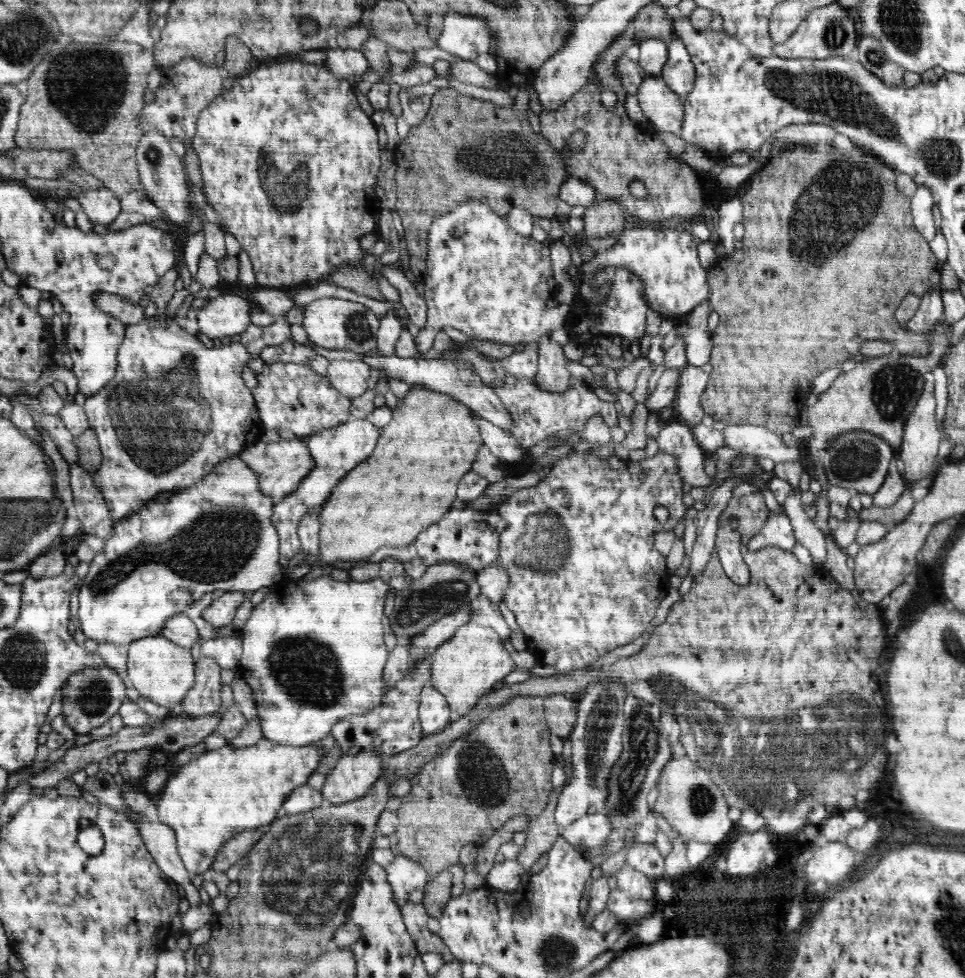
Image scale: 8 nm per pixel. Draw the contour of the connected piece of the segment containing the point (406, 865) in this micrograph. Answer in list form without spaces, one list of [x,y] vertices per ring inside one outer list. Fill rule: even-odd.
[[[394,853],[394,861],[385,867],[388,880],[394,891],[394,901],[401,906],[408,901],[408,894],[413,890],[422,890],[430,881],[427,871],[403,854]]]

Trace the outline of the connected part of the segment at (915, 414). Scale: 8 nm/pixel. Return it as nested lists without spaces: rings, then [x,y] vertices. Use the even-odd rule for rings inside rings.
[[[932,370],[924,373],[924,376],[925,383],[922,394],[918,397],[914,411],[909,414],[908,420],[904,422],[902,444],[896,451],[896,457],[900,458],[904,464],[902,477],[909,484],[927,478],[930,474],[937,460],[936,455],[938,454],[940,440],[943,438],[940,427],[936,424],[936,398],[934,397],[934,375],[932,375]]]

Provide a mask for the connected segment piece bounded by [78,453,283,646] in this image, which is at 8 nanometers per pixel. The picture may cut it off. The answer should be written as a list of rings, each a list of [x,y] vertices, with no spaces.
[[[240,455],[226,457],[220,461],[212,472],[196,481],[191,487],[186,487],[170,493],[164,504],[157,500],[148,501],[140,510],[118,520],[113,528],[113,534],[110,535],[104,543],[102,552],[95,553],[92,561],[89,563],[88,574],[83,578],[84,585],[80,588],[78,617],[82,621],[82,631],[88,639],[100,642],[112,642],[118,645],[128,646],[131,642],[140,638],[155,637],[165,628],[165,623],[175,615],[186,614],[187,610],[193,606],[193,603],[200,601],[207,592],[242,592],[242,595],[254,595],[255,592],[264,587],[272,587],[282,579],[280,568],[280,541],[278,541],[278,531],[272,525],[272,508],[275,502],[260,493],[258,477],[256,473],[240,459]]]

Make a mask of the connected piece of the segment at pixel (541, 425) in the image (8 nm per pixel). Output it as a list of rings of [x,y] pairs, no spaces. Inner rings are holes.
[[[515,374],[503,378],[502,386],[498,386],[495,392],[511,414],[512,424],[507,432],[520,448],[528,452],[531,446],[549,440],[552,434],[564,430],[573,430],[573,434],[578,434],[584,430],[586,422],[594,414],[599,414],[609,429],[619,427],[616,406],[613,402],[600,399],[594,391],[586,392],[587,389],[585,390],[573,376],[569,384],[570,388],[564,394],[551,394],[527,378],[516,378]]]

